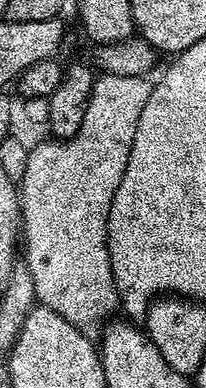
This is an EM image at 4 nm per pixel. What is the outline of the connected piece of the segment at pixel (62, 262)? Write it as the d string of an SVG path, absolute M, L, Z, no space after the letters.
M99 75L80 130L71 140L35 147L20 181L24 262L34 282L34 299L83 330L109 321L120 304L110 265L106 223L151 87L145 76Z

